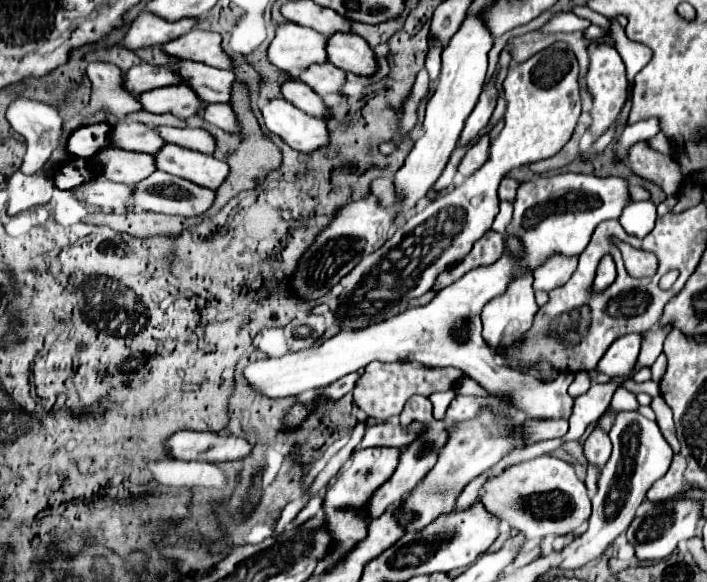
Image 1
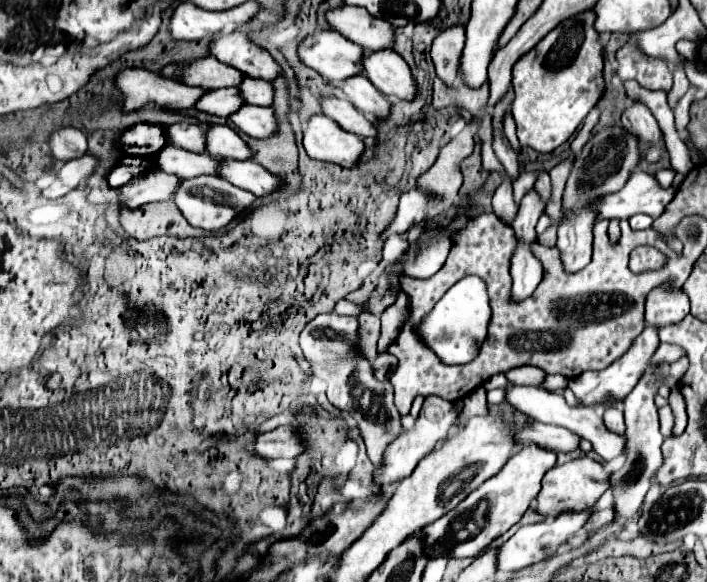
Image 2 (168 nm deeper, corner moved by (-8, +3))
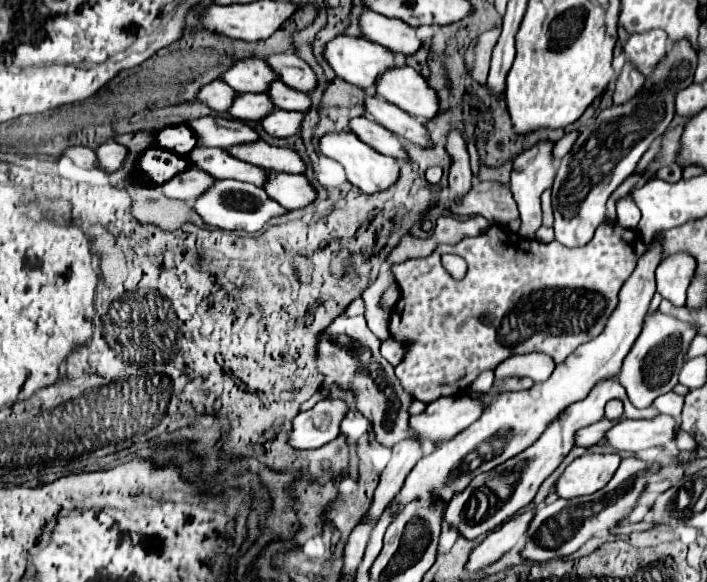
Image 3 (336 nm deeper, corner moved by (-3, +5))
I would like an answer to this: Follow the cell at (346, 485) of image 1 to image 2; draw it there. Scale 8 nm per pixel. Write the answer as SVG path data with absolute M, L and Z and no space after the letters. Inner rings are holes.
M429 395L425 397L423 409L421 409L421 417L415 421L415 425L411 429L407 429L405 433L401 433L395 441L391 441L385 447L383 453L383 461L379 463L379 467L373 473L373 485L389 485L395 483L399 479L405 479L407 475L411 475L411 471L417 467L417 463L431 453L439 441L445 441L455 429L457 429L457 419L459 419L459 411L455 409L455 405L443 397L437 395Z

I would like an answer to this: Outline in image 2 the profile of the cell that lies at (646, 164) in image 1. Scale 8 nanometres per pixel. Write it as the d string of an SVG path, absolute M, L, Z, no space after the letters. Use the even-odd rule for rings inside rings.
M633 103L623 115L621 115L623 127L637 137L637 141L641 145L649 145L645 151L645 161L653 163L659 161L665 153L663 149L663 133L659 129L659 123L655 121L655 117L651 115L651 111L641 105L641 103Z

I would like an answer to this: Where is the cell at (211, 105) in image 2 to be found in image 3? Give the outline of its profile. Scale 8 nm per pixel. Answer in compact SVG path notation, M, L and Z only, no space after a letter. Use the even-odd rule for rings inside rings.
M242 93L230 107L230 115L242 121L262 121L274 111L274 103L264 93Z

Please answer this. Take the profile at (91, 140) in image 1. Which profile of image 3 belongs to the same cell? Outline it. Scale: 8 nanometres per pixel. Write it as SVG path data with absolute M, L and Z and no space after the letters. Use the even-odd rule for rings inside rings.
M188 125L164 127L158 131L158 147L170 149L178 155L188 155L194 147L198 147L198 135Z

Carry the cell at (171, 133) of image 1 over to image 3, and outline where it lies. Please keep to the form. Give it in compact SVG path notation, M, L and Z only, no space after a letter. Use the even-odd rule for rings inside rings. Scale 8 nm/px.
M254 141L254 145L236 145L228 151L230 155L250 161L254 165L262 165L264 169L278 171L278 173L306 173L306 163L294 149L274 147L266 141Z

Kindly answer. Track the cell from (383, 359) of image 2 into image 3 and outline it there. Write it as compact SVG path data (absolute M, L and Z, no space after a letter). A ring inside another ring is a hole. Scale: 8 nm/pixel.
M388 337L382 343L380 351L382 351L382 357L386 357L386 361L390 361L396 367L398 361L402 361L402 357L406 355L406 343L404 341L398 341L394 337Z

